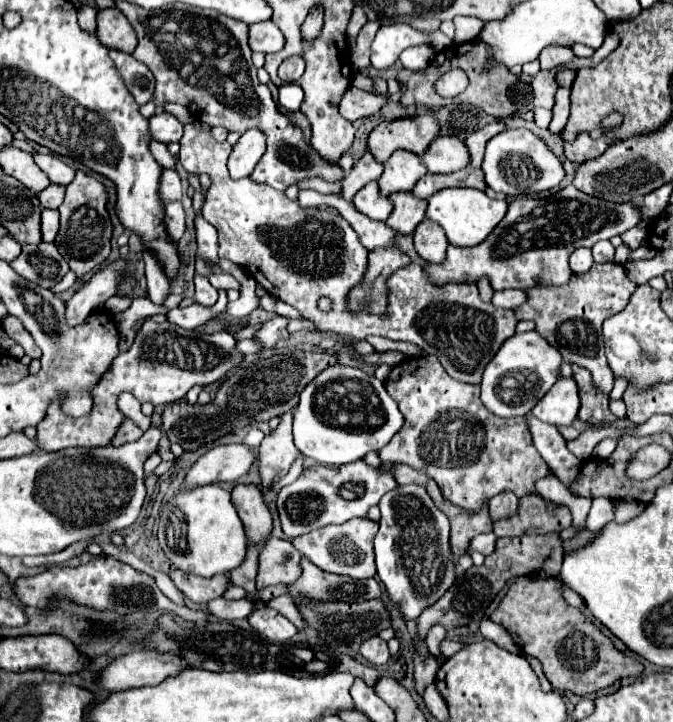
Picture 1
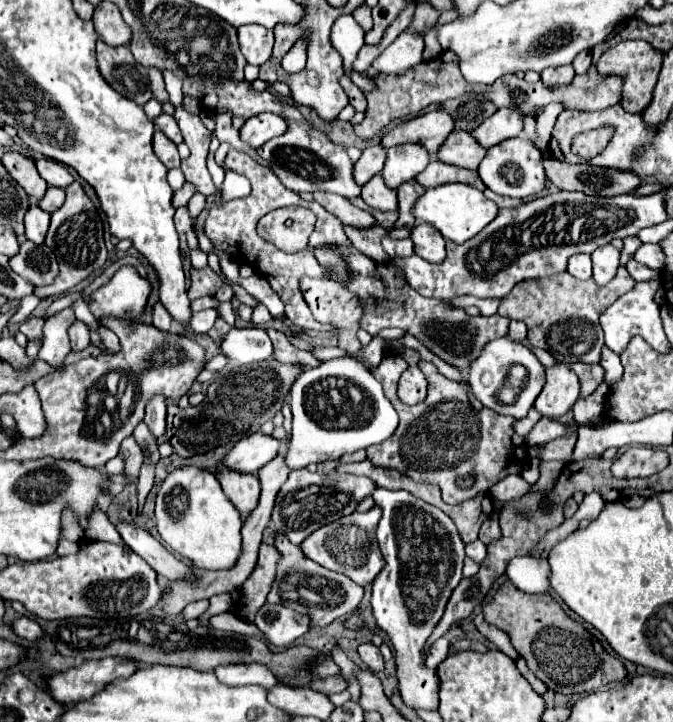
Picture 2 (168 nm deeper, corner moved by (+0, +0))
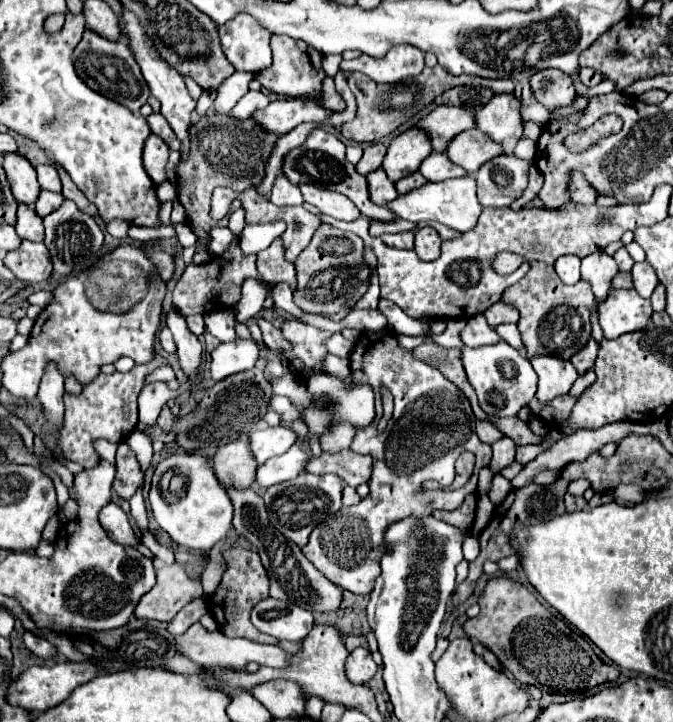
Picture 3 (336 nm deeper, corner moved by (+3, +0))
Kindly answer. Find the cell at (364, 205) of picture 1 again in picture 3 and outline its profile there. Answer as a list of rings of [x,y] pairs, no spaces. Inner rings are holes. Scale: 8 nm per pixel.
[[[384,168],[374,170],[374,172],[368,174],[366,178],[368,178],[370,198],[372,198],[372,202],[376,202],[376,204],[382,206],[382,204],[392,202],[392,198],[398,196],[398,192],[396,192],[396,188],[394,188],[394,182],[386,176]]]

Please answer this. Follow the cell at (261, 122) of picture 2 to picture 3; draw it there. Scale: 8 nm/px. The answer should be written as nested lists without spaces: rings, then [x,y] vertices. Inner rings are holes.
[[[282,98],[270,102],[262,110],[256,110],[252,118],[256,118],[256,122],[260,122],[260,126],[264,126],[266,130],[286,134],[302,122],[322,122],[330,114],[330,110],[318,106],[312,98]]]

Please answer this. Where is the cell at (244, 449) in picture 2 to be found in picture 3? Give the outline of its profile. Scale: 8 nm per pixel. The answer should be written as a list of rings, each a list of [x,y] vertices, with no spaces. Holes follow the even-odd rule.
[[[284,426],[256,430],[250,434],[250,448],[254,452],[256,462],[264,464],[268,458],[284,454],[296,442],[296,438],[296,432]]]

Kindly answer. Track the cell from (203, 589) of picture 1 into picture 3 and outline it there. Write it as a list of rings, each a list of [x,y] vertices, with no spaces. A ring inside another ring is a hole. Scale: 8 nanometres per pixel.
[[[108,502],[100,514],[98,520],[102,524],[102,528],[106,530],[106,534],[114,540],[114,542],[124,542],[124,546],[136,546],[136,550],[140,550],[144,556],[152,558],[152,552],[148,548],[144,548],[144,544],[140,544],[132,532],[130,520],[124,514],[124,510],[120,506],[116,506],[114,502]]]

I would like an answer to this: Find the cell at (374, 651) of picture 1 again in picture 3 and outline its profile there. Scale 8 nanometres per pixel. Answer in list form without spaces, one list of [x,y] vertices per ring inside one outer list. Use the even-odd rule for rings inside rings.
[[[354,648],[346,660],[346,676],[352,684],[366,684],[376,674],[376,668],[366,648]]]

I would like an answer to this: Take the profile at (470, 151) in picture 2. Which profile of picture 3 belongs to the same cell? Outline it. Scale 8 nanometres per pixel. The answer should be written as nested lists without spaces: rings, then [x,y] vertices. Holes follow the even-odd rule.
[[[472,128],[472,130],[466,130],[466,132],[458,134],[448,144],[446,154],[454,164],[458,164],[466,172],[474,174],[490,158],[496,158],[496,156],[504,154],[504,148],[498,142],[494,142],[488,134],[480,132],[478,128]]]

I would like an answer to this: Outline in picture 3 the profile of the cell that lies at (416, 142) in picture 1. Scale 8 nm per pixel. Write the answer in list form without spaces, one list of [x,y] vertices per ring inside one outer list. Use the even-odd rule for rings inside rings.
[[[438,106],[426,118],[422,118],[418,126],[428,132],[434,152],[444,152],[454,136],[476,126],[476,118],[466,108]]]

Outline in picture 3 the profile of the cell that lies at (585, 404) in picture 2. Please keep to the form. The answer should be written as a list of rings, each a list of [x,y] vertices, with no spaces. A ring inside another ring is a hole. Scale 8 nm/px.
[[[590,368],[586,374],[578,376],[578,380],[574,382],[574,386],[572,386],[570,394],[572,394],[572,396],[580,396],[580,394],[590,386],[590,384],[594,384],[594,380],[596,380],[596,374],[594,374],[594,370]]]

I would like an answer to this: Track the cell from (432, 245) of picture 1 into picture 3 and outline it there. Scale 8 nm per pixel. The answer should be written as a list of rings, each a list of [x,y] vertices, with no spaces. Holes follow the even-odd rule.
[[[424,226],[416,232],[416,254],[420,260],[436,260],[440,256],[440,236],[432,226]]]

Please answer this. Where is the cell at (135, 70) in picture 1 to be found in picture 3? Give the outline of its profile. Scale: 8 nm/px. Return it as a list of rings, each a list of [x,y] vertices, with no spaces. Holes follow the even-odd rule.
[[[86,28],[82,34],[82,40],[78,42],[78,46],[72,52],[72,62],[74,62],[76,74],[94,92],[126,106],[132,112],[138,112],[140,106],[146,104],[150,90],[140,74],[140,68],[136,66],[136,60],[132,58],[132,52],[128,50],[128,44],[124,44],[122,40],[112,42],[112,40],[106,40],[106,38],[98,36],[96,32]]]

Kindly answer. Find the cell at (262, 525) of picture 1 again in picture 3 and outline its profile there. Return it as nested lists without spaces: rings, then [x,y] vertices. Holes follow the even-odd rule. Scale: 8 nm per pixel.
[[[248,436],[238,438],[218,450],[214,456],[214,472],[218,472],[220,484],[232,484],[240,490],[252,486],[256,474],[256,460],[250,450]]]

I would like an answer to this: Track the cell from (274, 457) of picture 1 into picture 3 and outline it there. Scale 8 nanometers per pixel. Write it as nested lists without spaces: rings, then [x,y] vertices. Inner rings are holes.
[[[180,564],[162,566],[156,570],[156,586],[140,598],[134,616],[170,622],[180,608],[184,608],[188,602],[200,596],[200,580],[188,578]]]

